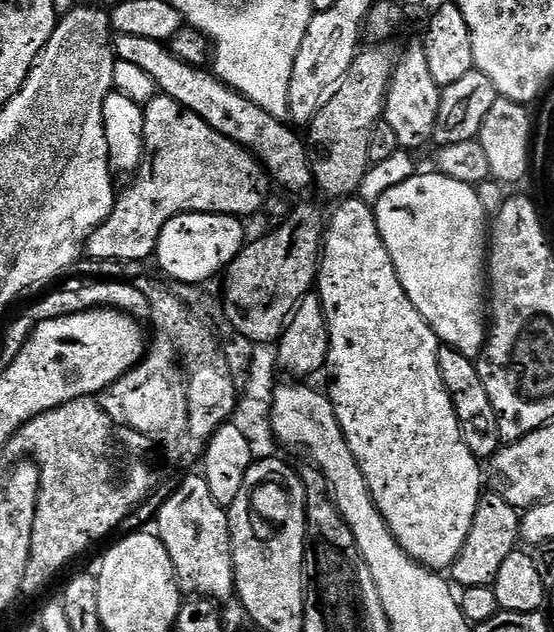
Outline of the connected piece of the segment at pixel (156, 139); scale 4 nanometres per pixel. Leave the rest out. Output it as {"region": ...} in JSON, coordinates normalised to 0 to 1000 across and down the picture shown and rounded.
{"region":[[[285,147],[273,160],[260,163],[258,172],[262,176],[262,195],[258,196],[262,250],[255,255],[255,263],[238,283],[238,288],[242,286],[240,294],[229,296],[220,307],[217,302],[209,309],[200,342],[184,358],[175,359],[164,375],[157,378],[157,402],[168,408],[177,408],[182,415],[255,415],[260,408],[274,410],[283,400],[283,381],[287,380],[287,367],[294,367],[294,354],[301,354],[301,348],[325,339],[415,339],[437,348],[448,347],[448,339],[460,337],[477,323],[478,312],[486,307],[486,294],[489,296],[489,283],[477,261],[458,245],[431,228],[410,222],[410,215],[388,209],[381,203],[381,196],[374,196],[359,184],[352,184],[352,177],[345,177],[330,165],[309,158],[300,149]]]}

